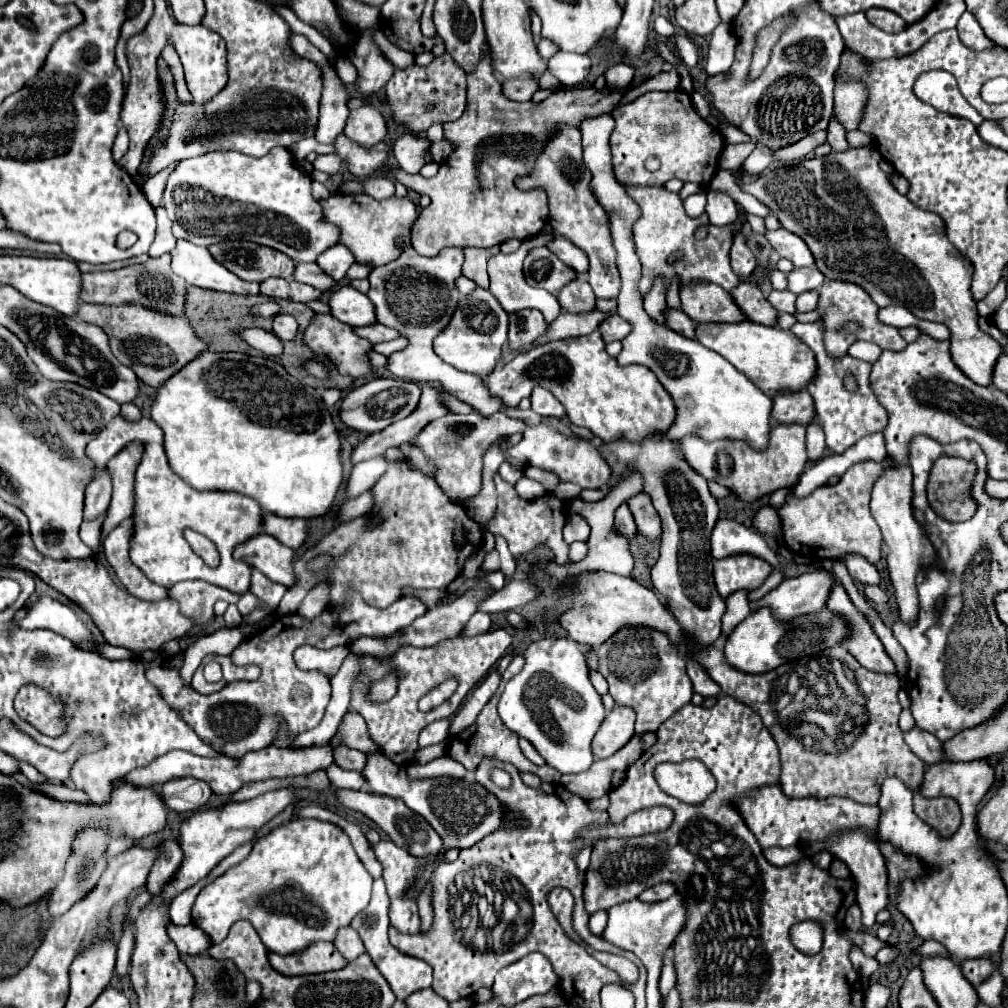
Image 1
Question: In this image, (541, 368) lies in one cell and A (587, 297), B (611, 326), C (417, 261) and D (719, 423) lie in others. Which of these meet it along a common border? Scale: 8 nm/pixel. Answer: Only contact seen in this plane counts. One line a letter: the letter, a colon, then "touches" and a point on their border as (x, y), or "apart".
A: apart
B: touches (601, 337)
C: touches (493, 393)
D: touches (658, 381)

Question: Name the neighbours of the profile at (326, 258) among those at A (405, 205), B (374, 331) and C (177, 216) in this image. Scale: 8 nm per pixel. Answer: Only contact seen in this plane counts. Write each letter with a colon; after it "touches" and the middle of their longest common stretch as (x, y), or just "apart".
A: touches (348, 249)
B: apart
C: touches (324, 250)

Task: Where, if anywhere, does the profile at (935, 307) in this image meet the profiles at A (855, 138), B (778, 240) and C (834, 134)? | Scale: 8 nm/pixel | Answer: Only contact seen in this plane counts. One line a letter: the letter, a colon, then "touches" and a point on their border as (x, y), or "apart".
A: touches (861, 147)
B: touches (803, 240)
C: touches (841, 151)

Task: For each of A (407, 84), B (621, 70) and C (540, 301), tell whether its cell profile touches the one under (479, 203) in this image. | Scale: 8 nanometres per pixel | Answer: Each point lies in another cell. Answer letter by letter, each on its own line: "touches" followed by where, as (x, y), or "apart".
A: touches (465, 100)
B: touches (614, 89)
C: touches (531, 236)

